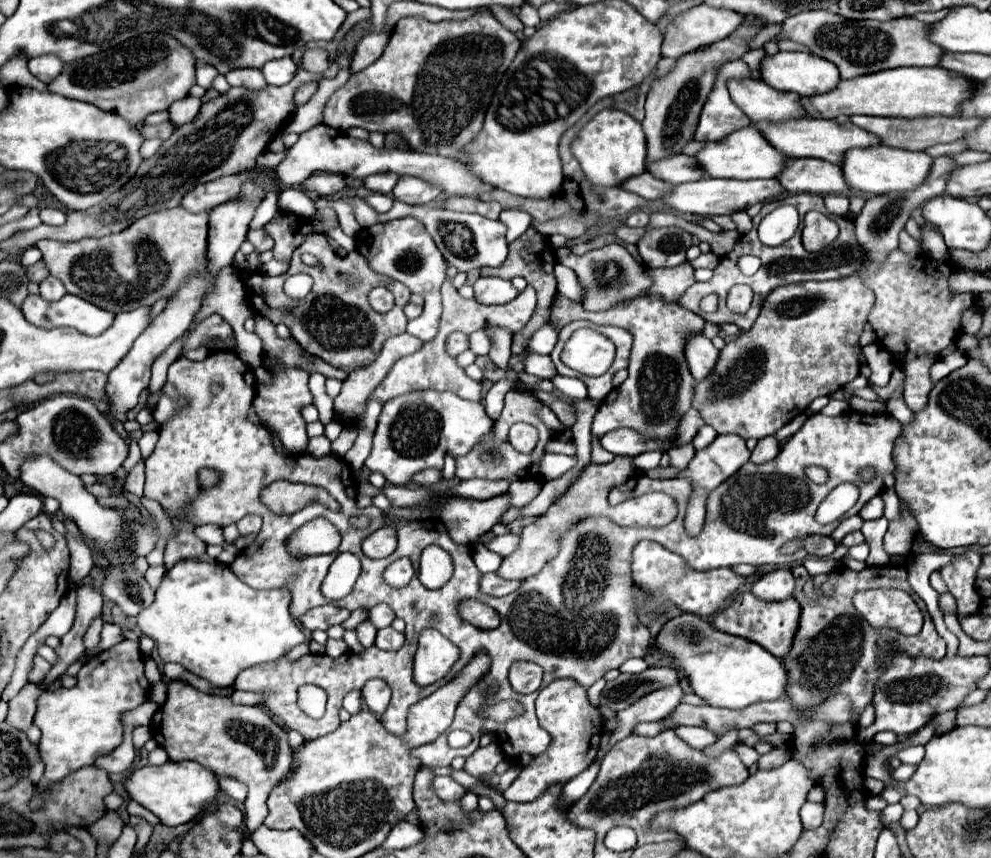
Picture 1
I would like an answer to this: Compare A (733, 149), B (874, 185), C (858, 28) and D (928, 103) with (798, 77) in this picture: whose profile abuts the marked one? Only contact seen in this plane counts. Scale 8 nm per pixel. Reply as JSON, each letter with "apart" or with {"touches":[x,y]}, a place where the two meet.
{"A":"apart","B":"apart","C":{"touches":[827,61]},"D":{"touches":[823,92]}}

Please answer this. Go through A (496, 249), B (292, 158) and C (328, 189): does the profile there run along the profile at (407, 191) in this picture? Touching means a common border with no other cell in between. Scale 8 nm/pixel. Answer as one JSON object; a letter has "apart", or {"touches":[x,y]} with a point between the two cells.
{"A":{"touches":[413,205]},"B":{"touches":[425,181]},"C":"apart"}

